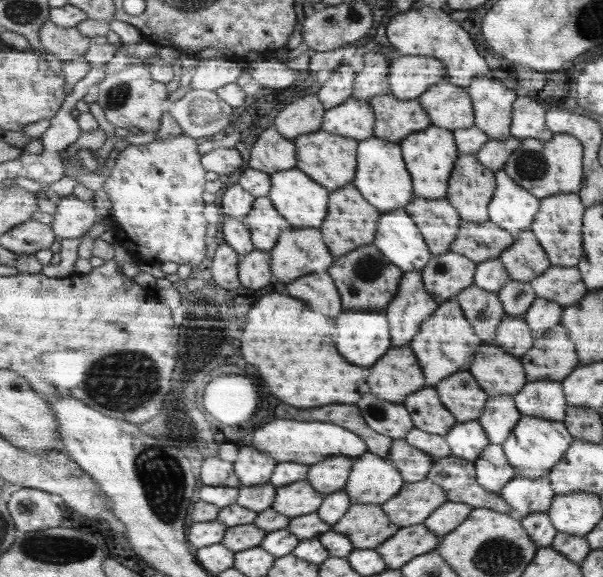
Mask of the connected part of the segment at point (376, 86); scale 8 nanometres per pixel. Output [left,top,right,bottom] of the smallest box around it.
[354,53,390,101]

